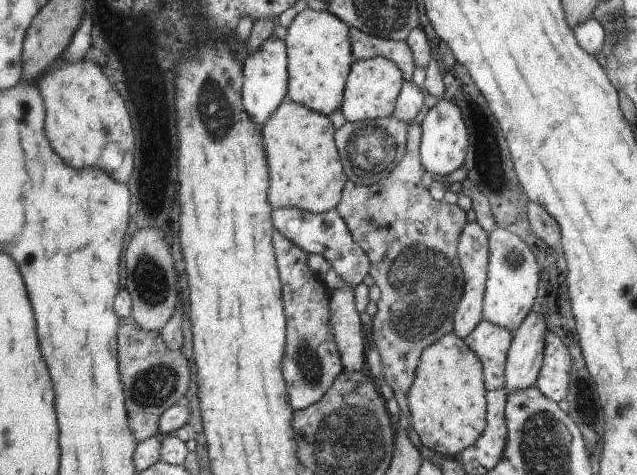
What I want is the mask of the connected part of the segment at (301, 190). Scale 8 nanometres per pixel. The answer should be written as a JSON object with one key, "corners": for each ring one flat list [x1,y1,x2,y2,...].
{"corners":[[292,101,282,102,272,118,261,128,270,167,270,193,273,207,294,207,314,214,335,209,342,200,348,181,334,146,334,126,326,115]]}

